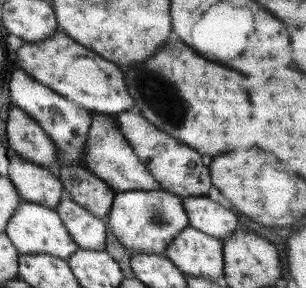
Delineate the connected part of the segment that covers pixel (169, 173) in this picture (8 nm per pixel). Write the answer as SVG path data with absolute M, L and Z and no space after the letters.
M136 110L123 111L114 115L115 123L120 134L128 142L136 157L144 163L145 168L150 172L154 181L162 190L170 192L179 198L206 196L210 189L210 177L208 167L202 165L202 159L196 151L188 149L186 145L180 145L170 135L158 131L154 125L148 123Z

